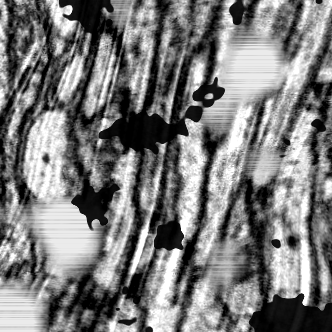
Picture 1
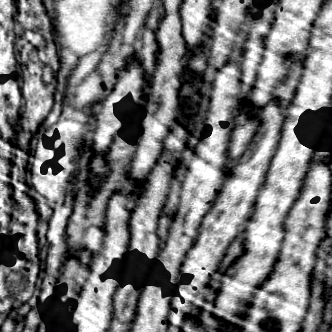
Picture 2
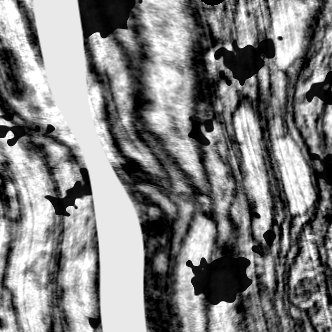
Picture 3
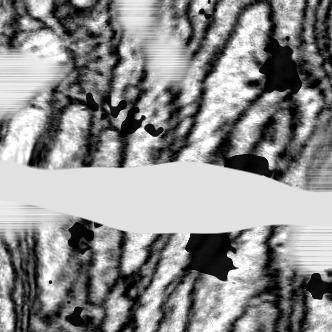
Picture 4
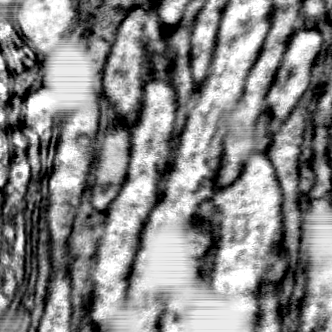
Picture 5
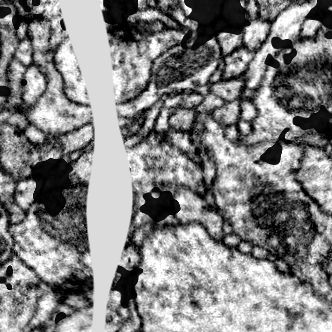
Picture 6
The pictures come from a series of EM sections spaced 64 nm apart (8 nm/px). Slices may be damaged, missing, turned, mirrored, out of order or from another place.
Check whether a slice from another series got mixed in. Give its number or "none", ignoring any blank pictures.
6

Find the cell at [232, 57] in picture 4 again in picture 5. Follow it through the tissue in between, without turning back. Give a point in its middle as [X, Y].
[248, 19]

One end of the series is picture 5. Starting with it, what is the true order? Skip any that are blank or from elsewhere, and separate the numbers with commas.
5, 4, 3, 2, 1

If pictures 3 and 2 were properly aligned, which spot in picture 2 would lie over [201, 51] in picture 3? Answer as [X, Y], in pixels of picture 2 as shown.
[174, 46]

